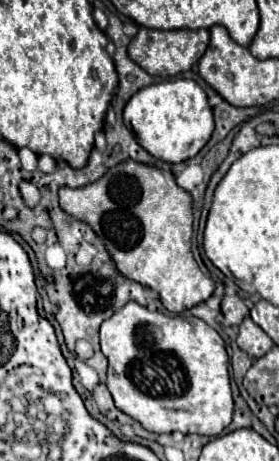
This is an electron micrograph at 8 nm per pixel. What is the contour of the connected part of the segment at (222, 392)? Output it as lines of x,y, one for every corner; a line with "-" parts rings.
131,301
101,325
101,351
109,359
107,387
115,405
151,433
197,433
217,437
233,419
229,357
221,335
191,315
163,315

